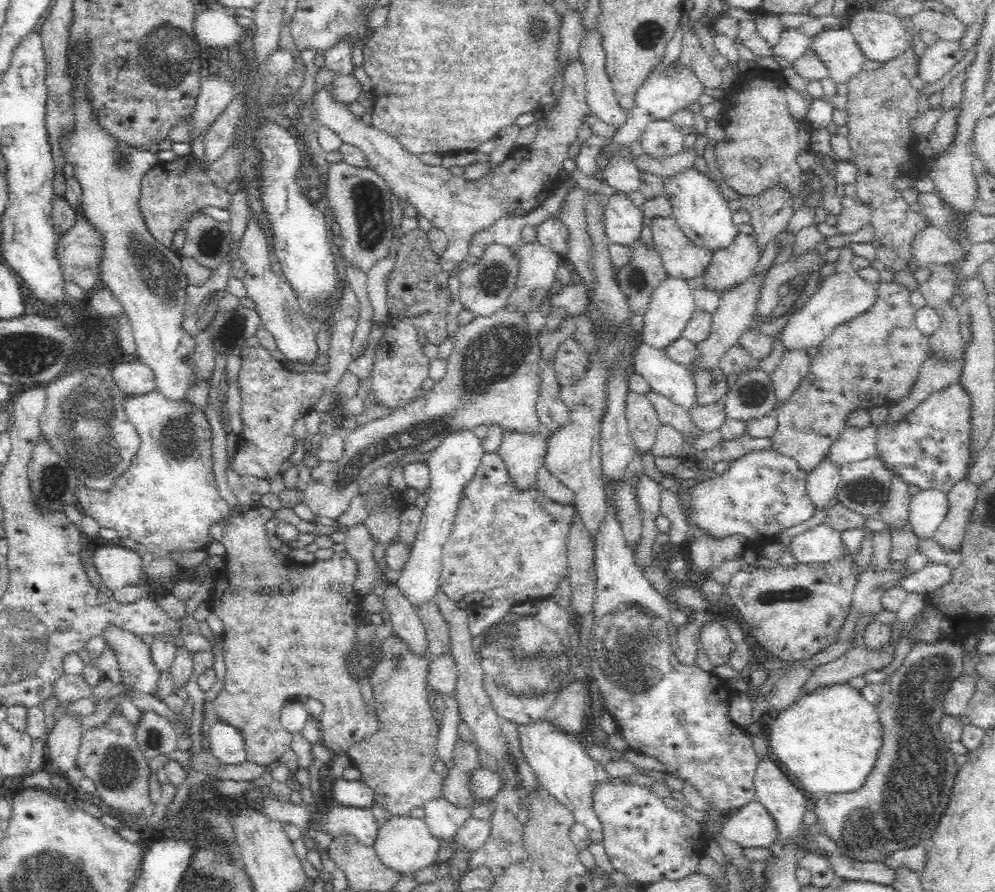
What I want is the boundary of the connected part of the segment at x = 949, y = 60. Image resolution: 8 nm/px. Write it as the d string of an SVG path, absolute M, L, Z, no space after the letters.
M938 39L927 46L920 58L919 77L928 84L942 79L960 60L964 59L968 50L962 49L960 41Z

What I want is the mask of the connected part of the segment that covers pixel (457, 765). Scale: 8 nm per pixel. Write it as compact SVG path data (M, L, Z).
M456 738L451 748L451 764L446 776L441 776L443 798L454 806L463 807L471 799L471 775L479 769L480 746L472 739Z

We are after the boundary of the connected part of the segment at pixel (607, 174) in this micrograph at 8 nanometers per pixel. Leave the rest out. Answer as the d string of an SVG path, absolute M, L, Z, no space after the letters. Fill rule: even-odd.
M612 157L603 169L602 179L616 189L618 193L630 194L638 190L641 183L641 171L634 163L626 159Z

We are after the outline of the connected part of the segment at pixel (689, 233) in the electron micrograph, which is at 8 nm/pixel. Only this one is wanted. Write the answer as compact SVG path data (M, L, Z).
M688 166L664 177L663 194L668 196L675 225L696 245L712 250L724 248L738 234L738 226L734 225L730 203L720 193L710 176L704 174L704 171L700 172L698 168Z

